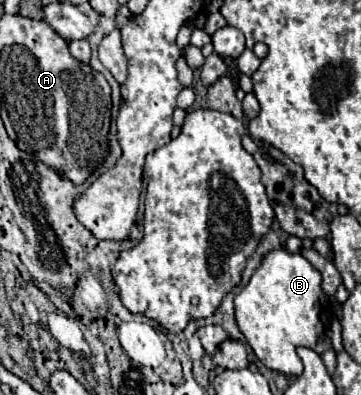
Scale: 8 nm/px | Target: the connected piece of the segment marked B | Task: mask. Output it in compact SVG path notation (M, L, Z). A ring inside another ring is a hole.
M285 248L269 250L261 266L253 272L249 284L235 294L235 320L255 356L271 370L285 376L299 376L303 362L295 348L315 348L317 338L325 332L325 322L331 318L331 306L321 290L321 274L301 256Z

